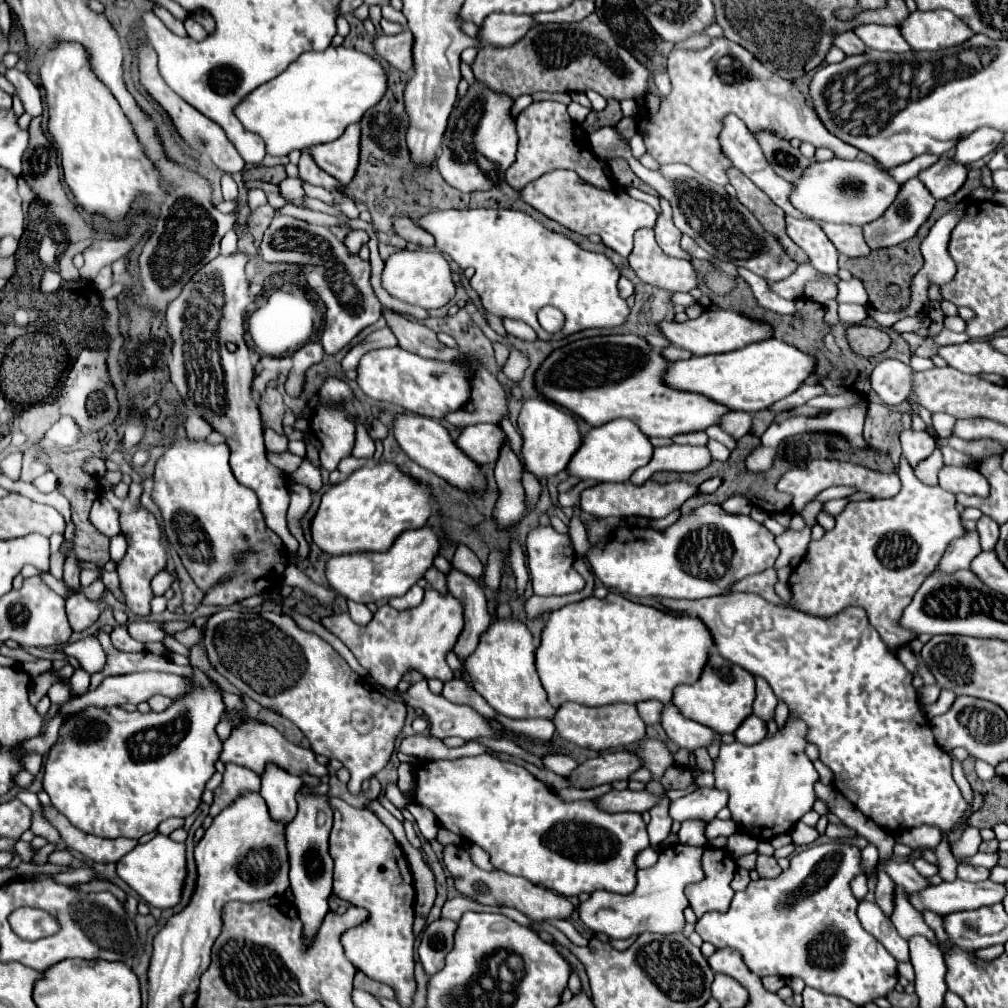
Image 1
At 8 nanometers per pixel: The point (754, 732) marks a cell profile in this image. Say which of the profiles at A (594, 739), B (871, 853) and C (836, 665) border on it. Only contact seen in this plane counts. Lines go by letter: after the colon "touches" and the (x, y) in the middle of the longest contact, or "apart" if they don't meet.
A: apart
B: apart
C: apart

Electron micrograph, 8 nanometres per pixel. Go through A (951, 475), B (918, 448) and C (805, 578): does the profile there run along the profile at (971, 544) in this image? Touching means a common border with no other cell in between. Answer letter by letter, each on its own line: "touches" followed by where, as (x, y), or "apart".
A: apart
B: apart
C: touches (947, 548)

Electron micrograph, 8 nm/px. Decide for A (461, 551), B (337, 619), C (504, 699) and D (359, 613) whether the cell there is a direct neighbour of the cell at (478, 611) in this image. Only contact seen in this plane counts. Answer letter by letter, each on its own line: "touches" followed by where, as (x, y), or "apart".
A: touches (464, 572)
B: touches (463, 611)
C: touches (478, 641)
D: apart

